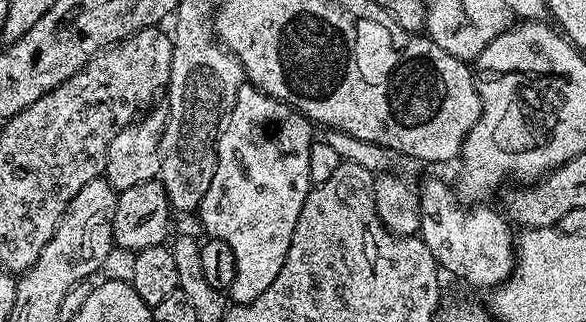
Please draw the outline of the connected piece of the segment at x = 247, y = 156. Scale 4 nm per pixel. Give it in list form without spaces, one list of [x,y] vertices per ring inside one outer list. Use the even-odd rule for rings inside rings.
[[[250,85],[240,87],[235,108],[222,124],[215,144],[213,181],[209,181],[209,193],[199,202],[197,218],[203,222],[210,238],[225,241],[225,245],[233,249],[233,257],[237,257],[237,277],[229,288],[230,298],[236,304],[257,301],[257,297],[277,281],[277,273],[281,273],[281,265],[285,265],[297,217],[301,217],[301,209],[313,186],[309,177],[311,130],[311,120],[300,111]]]

